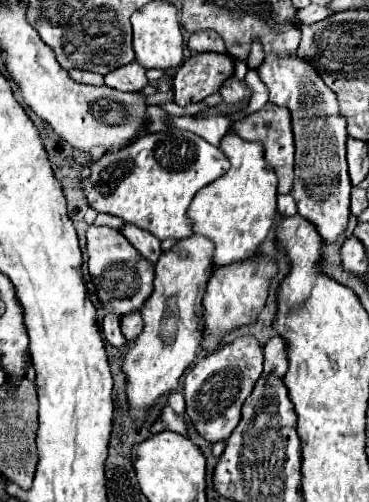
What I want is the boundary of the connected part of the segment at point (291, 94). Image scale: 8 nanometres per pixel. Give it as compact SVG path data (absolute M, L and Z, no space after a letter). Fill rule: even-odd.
M269 55L257 69L269 87L269 101L291 111L295 133L295 181L291 195L299 215L315 225L319 235L335 243L345 235L351 215L351 179L345 161L345 119L339 115L337 97L321 81L317 71L299 57L279 59Z

